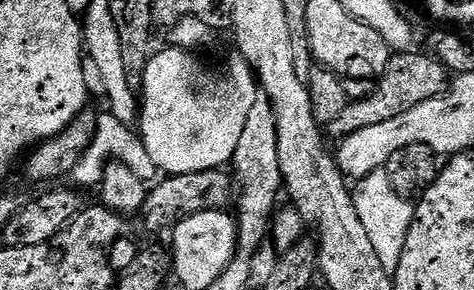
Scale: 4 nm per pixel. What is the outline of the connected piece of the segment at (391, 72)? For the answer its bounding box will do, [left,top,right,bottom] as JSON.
[330,50,450,138]

